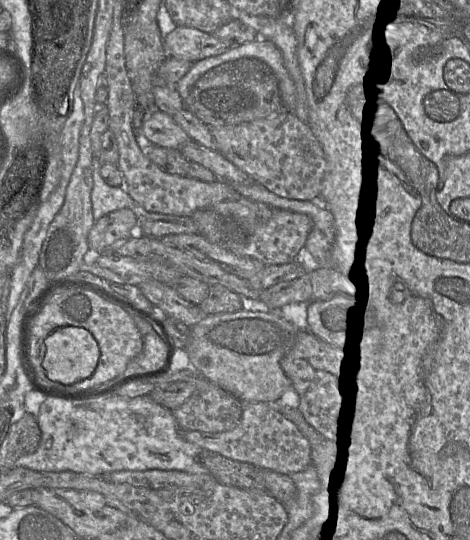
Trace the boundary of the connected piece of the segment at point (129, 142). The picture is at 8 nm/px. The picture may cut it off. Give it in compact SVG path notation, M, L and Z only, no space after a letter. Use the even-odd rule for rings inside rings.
M113 18L112 29L106 46L105 73L108 80L108 97L105 103L109 112L109 129L115 134L119 159L117 166L123 174L123 186L136 204L147 212L192 215L195 211L209 208L217 203L234 200L241 195L227 181L216 178L205 182L190 176L172 175L154 164L140 146L140 138L132 126L135 94L128 76L124 54L124 31L120 18Z

